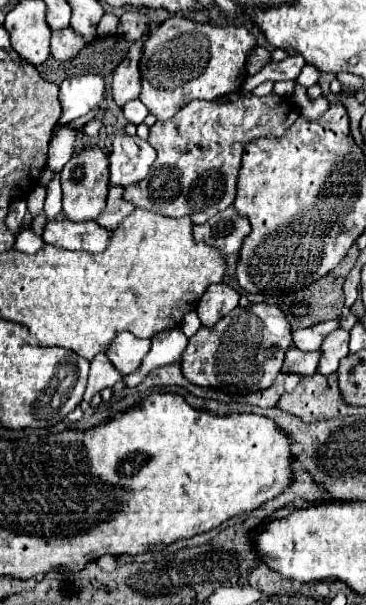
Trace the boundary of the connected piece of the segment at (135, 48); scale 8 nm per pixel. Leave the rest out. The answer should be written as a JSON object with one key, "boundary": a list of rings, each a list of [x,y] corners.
{"boundary":[[[146,32],[138,42],[130,46],[126,58],[120,62],[120,66],[112,74],[112,96],[118,106],[124,106],[126,102],[138,98],[142,90],[140,56],[142,56],[142,46],[146,44],[146,38],[150,38],[150,32]]]}

